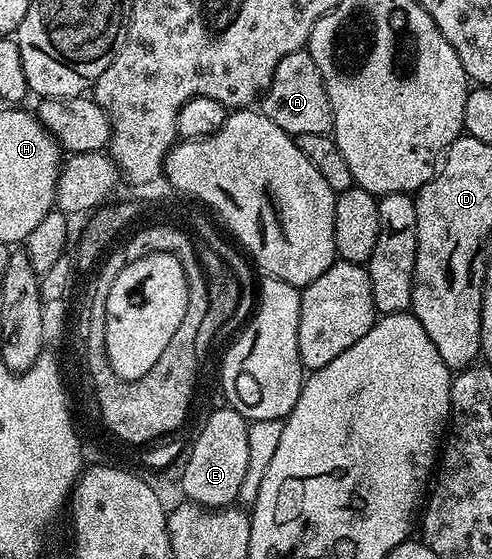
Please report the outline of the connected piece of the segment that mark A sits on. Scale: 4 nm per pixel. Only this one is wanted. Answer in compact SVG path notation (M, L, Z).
M307 50L286 54L286 58L278 62L271 87L259 101L258 108L266 118L270 118L270 122L282 126L282 130L286 130L294 138L302 134L327 136L332 131L330 98L326 94L322 74Z

